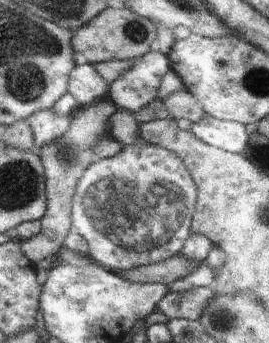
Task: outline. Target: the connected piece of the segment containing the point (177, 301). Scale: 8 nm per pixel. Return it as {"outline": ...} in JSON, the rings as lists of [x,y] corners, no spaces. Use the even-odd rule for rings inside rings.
{"outline":[[[208,285],[189,289],[187,295],[183,295],[183,291],[168,291],[157,303],[157,309],[167,315],[167,319],[189,317],[189,320],[197,321],[213,297],[215,292]]]}

